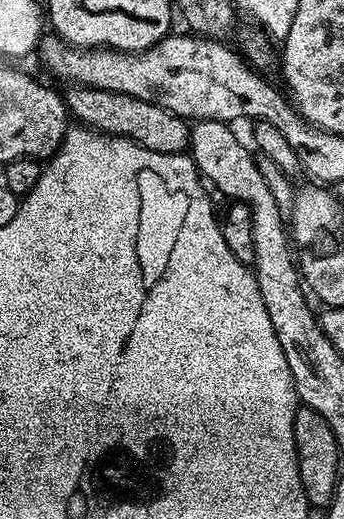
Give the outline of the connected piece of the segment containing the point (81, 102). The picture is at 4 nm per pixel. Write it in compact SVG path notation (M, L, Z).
M74 85L70 90L65 90L64 100L67 105L69 114L80 120L83 126L92 128L98 132L112 134L114 137L128 138L130 141L136 142L140 146L160 154L174 154L185 152L189 148L190 127L189 124L179 116L172 112L160 108L151 102L142 101L134 96L124 94L122 92L111 92L110 90L101 90L90 86Z

